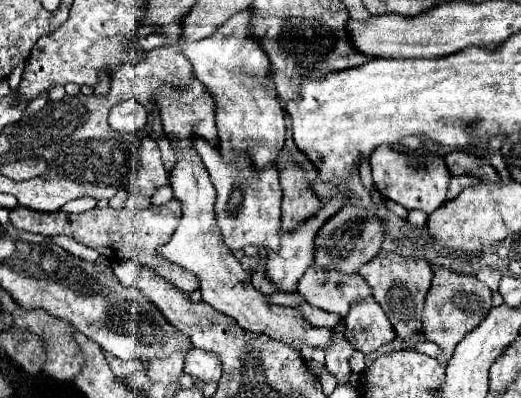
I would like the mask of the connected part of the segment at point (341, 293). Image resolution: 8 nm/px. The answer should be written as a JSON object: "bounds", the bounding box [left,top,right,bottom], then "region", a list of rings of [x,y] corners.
{"bounds":[297,265,371,317],"region":[[[315,265],[307,269],[297,291],[309,305],[339,313],[341,317],[347,315],[353,303],[371,297],[371,287],[361,275],[339,275],[337,271],[323,271]]]}

